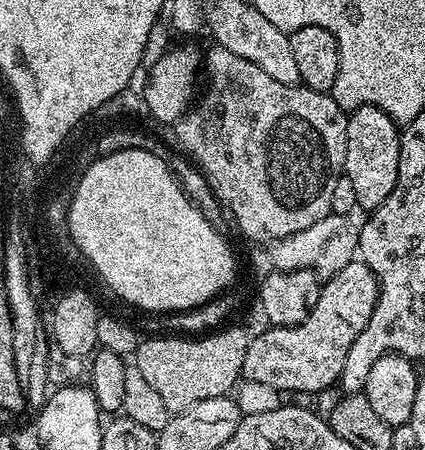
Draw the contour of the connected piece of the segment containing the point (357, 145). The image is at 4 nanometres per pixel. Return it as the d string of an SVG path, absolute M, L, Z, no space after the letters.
M362 105L360 109L350 110L345 131L343 171L353 183L360 210L370 211L389 199L389 191L393 191L399 174L400 136L400 126L389 115L385 115L385 111L372 105Z

